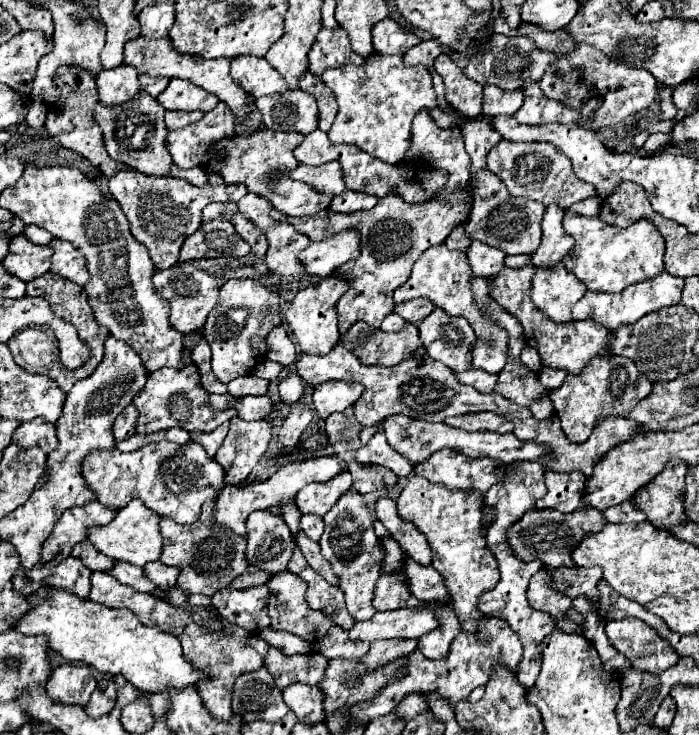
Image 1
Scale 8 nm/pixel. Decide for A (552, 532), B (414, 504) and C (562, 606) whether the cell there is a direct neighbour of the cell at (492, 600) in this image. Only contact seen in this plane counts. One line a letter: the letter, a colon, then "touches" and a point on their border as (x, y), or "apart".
A: touches (527, 560)
B: touches (489, 590)
C: touches (533, 607)

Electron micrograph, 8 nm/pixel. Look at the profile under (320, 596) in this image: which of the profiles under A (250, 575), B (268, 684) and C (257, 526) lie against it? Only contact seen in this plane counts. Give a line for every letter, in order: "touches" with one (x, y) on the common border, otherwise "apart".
A: apart
B: apart
C: touches (290, 557)

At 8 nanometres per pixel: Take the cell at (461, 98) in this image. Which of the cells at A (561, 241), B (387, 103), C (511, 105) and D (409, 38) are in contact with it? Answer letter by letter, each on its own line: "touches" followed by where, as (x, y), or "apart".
A: apart
B: touches (460, 112)
C: touches (481, 102)
D: apart

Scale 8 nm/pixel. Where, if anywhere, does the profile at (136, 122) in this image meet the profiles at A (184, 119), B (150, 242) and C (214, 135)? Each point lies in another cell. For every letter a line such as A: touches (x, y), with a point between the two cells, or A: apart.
A: touches (164, 122)
B: touches (146, 174)
C: touches (167, 148)

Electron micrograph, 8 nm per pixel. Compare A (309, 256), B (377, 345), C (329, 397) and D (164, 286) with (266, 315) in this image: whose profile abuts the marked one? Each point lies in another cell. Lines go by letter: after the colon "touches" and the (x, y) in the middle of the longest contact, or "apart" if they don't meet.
A: apart
B: apart
C: apart
D: touches (214, 307)

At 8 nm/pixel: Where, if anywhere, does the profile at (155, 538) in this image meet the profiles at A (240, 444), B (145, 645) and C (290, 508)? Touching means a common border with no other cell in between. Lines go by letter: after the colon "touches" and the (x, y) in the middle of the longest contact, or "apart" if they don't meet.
A: apart
B: apart
C: apart

